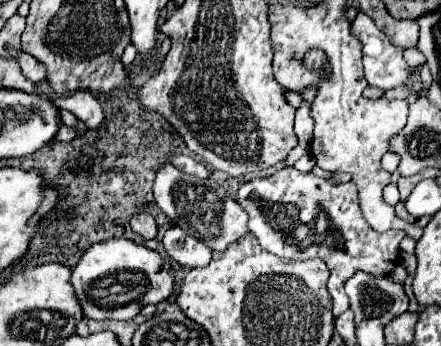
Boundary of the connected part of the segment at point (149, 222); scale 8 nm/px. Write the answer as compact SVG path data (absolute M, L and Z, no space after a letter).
M138 213L130 219L130 227L134 233L142 235L144 239L154 239L156 237L156 221L150 213Z

